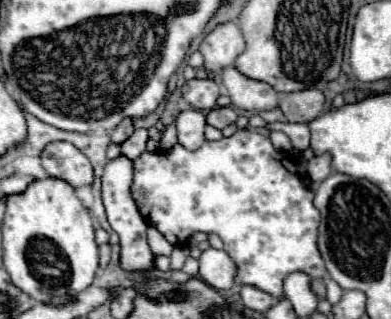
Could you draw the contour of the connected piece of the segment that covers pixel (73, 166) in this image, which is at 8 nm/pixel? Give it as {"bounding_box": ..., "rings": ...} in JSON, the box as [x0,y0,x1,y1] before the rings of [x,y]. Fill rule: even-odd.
{"bounding_box":[42,142,94,188],"rings":[[[52,142],[42,152],[42,164],[52,178],[68,182],[72,188],[92,186],[94,168],[90,160],[68,142]]]}

